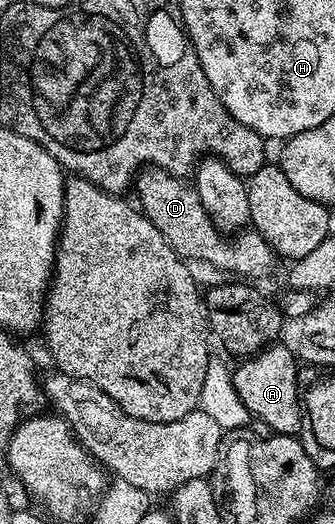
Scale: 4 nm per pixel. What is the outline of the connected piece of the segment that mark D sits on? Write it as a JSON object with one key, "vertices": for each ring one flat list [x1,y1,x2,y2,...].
{"vertices":[[146,167,137,174,138,201,146,218,165,235,170,245,187,262,204,260,214,264,226,275,237,275,242,279,258,279,274,265,274,248,259,233,242,231,233,239,223,235,212,223,200,195,189,180,174,177,168,171]]}

